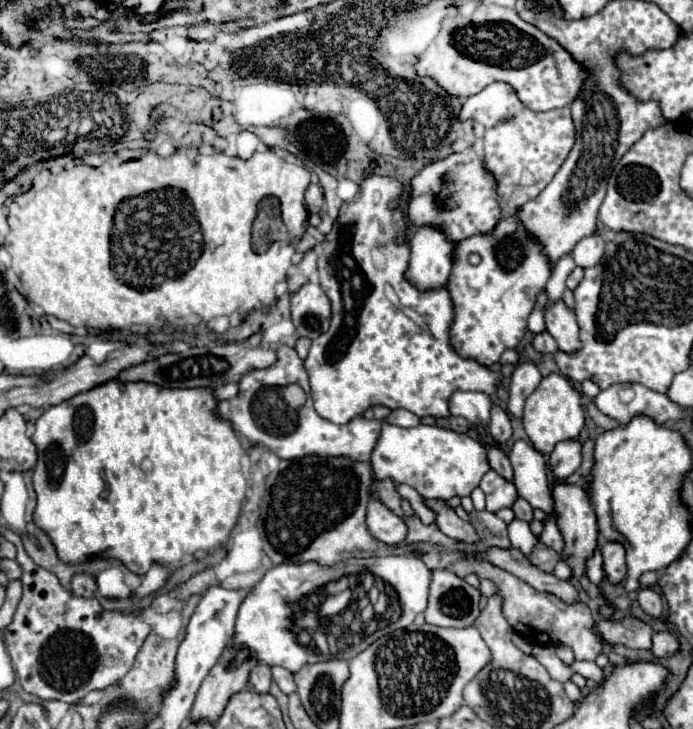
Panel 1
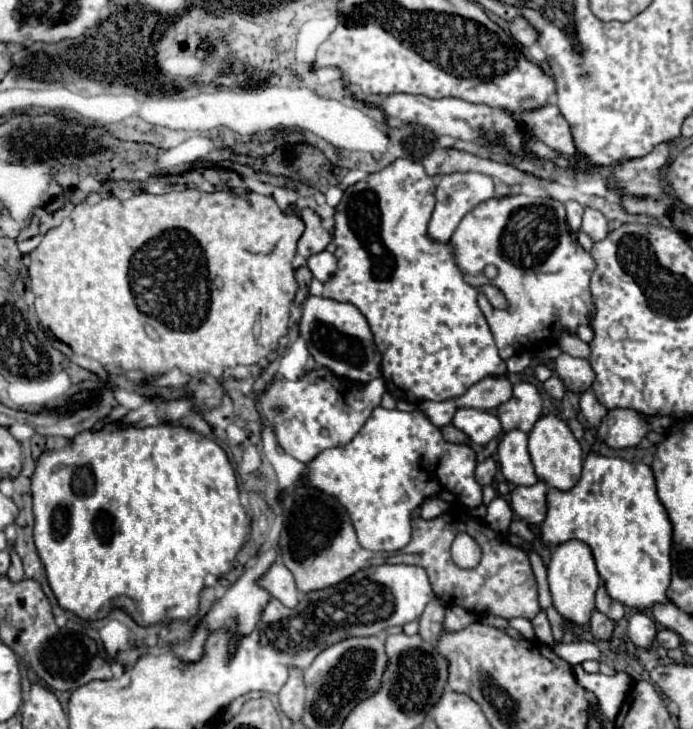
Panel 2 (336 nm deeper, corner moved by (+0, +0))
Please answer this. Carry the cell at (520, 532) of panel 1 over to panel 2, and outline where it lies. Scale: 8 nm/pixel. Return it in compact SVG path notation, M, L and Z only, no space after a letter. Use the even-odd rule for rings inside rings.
M497 496L487 505L485 522L496 533L508 532L512 520L512 508L503 497Z

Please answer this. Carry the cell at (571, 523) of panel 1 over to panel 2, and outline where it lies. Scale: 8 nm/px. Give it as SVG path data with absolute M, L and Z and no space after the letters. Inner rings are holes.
M570 539L552 549L552 557L548 563L548 583L554 607L566 621L576 621L578 625L588 625L588 613L594 609L594 593L600 585L600 575L596 571L596 563L590 547L584 541Z

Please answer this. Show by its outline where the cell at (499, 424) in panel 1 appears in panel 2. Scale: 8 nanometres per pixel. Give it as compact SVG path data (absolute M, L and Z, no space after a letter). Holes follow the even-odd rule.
M486 457L486 459L480 461L478 467L476 467L476 479L478 479L480 485L492 483L494 473L496 473L496 459L494 459L494 457Z

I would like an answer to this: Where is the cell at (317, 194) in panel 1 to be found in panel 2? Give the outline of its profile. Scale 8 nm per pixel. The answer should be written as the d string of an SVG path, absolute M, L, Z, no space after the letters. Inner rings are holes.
M308 207L302 209L300 215L302 215L302 221L304 221L306 229L304 229L304 233L302 233L300 241L298 241L298 253L300 253L302 257L310 257L312 253L324 251L332 237L330 237L330 233L322 227L322 219L318 217L316 211L312 211L312 209L308 209Z

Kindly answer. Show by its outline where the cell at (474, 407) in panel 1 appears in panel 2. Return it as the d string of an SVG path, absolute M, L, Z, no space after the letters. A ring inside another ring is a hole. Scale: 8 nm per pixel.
M460 407L454 413L452 425L464 431L476 445L486 445L500 433L500 421L496 415L472 407Z

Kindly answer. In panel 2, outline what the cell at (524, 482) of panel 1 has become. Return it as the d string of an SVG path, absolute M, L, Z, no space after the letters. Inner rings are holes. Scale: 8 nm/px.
M518 429L508 431L496 451L498 463L504 477L514 485L536 485L538 477L534 473L530 455L528 455L528 435Z

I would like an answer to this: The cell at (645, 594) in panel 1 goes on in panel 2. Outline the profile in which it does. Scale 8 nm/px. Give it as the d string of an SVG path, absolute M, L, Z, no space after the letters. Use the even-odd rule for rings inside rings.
M634 613L630 617L628 623L628 639L642 649L650 649L654 645L654 637L656 637L656 625L654 619L646 613Z

